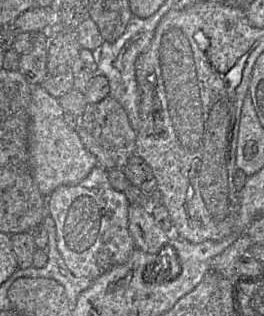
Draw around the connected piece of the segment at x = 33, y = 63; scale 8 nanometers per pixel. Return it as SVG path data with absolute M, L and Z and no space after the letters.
M40 31L33 34L32 48L20 55L18 71L30 85L41 85L48 76L47 57L50 34Z

